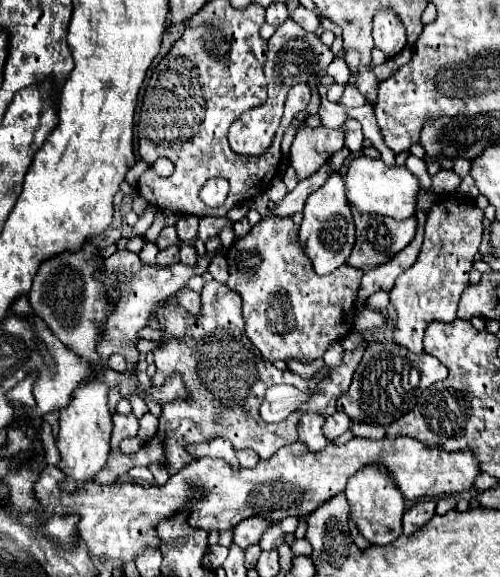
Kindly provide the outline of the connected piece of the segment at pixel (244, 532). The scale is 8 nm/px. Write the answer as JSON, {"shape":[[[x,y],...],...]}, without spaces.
{"shape":[[[248,518],[248,522],[240,522],[240,526],[234,526],[232,542],[236,546],[240,546],[242,550],[246,550],[248,546],[258,544],[266,526],[268,526],[268,522],[264,522],[262,518]]]}

